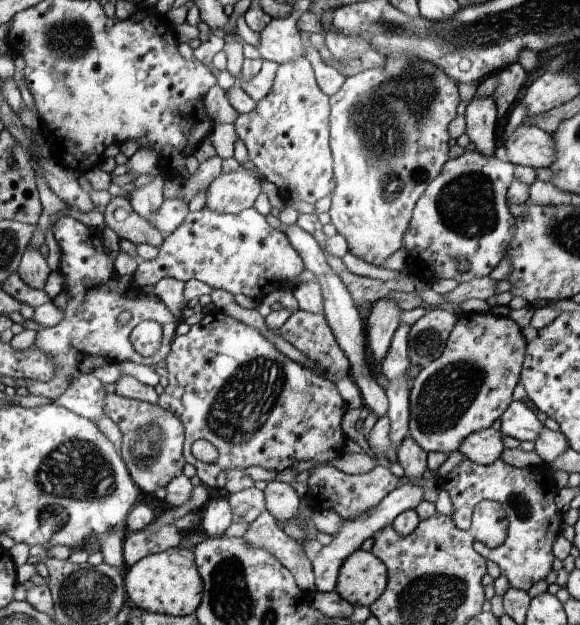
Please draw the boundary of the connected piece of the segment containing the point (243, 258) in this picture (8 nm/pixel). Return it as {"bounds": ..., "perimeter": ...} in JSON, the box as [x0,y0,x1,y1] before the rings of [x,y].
{"bounds":[132,207,308,301],"perimeter":[[[207,207],[189,212],[181,226],[174,233],[165,236],[159,249],[159,256],[154,261],[143,261],[132,276],[137,288],[155,286],[163,277],[169,277],[183,282],[198,280],[213,289],[226,290],[233,296],[243,294],[256,301],[263,301],[267,287],[271,287],[273,283],[279,283],[280,288],[286,287],[285,281],[295,279],[301,271],[307,271],[308,266],[307,261],[301,261],[302,257],[290,243],[289,237],[271,227],[266,217],[255,208],[248,208],[239,214],[219,214]]]}

